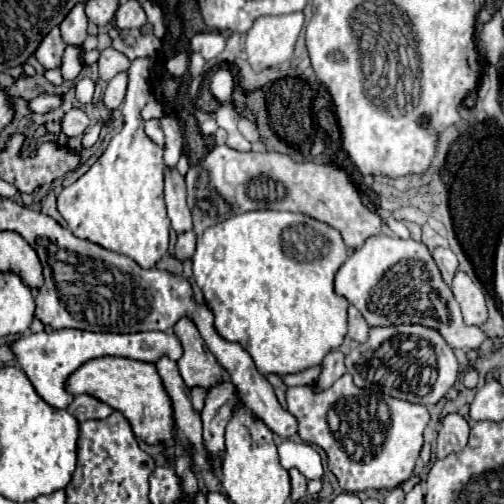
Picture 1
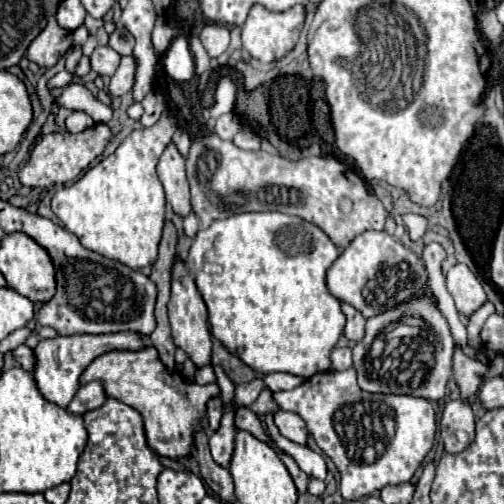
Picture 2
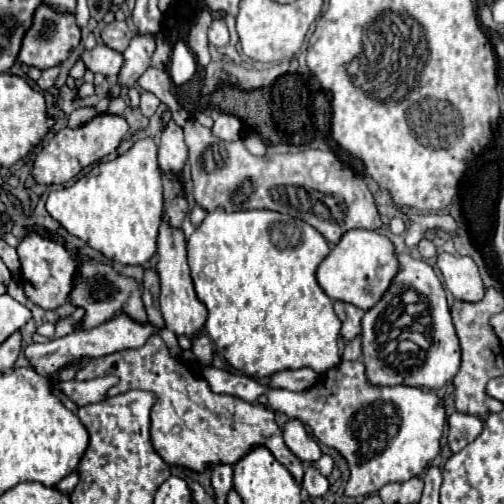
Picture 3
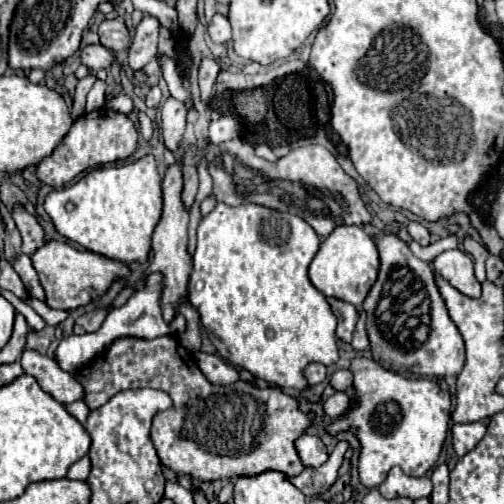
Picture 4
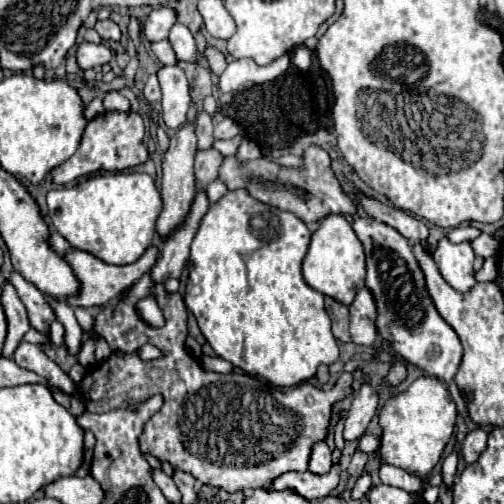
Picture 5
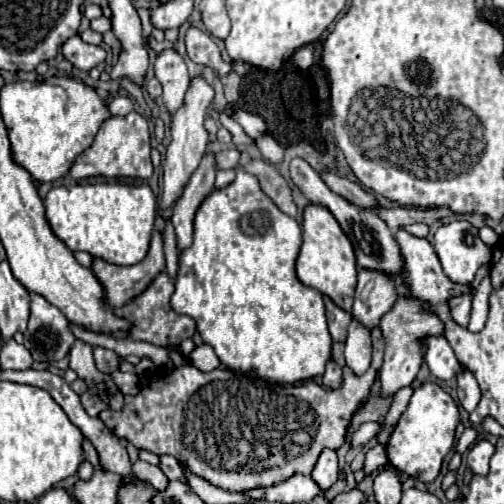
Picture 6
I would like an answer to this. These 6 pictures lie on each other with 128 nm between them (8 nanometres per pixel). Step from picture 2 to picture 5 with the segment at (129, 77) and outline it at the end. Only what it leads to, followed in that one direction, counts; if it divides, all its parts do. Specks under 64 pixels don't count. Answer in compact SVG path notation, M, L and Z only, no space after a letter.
M162 6L158 10L152 10L146 24L144 24L144 34L150 42L156 42L156 40L164 40L168 38L168 32L170 28L176 24L178 20L178 14L174 8L170 6Z

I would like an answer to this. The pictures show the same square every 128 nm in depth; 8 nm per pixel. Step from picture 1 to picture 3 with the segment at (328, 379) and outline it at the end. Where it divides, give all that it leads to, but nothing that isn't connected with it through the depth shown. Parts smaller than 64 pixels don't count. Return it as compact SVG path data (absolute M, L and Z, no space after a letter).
M356 336L354 340L350 340L344 348L344 354L342 354L344 360L358 360L362 358L362 348L360 348L360 336Z

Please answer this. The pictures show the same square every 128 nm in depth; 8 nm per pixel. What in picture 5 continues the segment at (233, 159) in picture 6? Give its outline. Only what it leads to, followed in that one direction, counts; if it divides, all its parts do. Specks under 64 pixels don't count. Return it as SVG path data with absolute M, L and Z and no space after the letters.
M210 148L206 152L198 152L196 164L194 164L196 188L198 190L204 190L212 180L218 178L222 162L224 162L224 156L218 150L214 150L214 148Z

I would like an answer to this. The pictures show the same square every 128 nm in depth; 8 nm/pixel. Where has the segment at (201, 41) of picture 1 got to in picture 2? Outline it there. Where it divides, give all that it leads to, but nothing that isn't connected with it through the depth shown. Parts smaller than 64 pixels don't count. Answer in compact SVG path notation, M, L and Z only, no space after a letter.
M206 24L200 32L200 40L208 50L210 58L218 58L230 44L230 28L226 24Z

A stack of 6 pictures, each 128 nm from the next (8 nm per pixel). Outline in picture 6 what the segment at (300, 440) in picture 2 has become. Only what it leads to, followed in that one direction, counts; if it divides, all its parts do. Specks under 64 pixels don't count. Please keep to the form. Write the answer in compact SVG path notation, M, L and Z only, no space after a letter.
M324 450L316 462L316 468L312 472L312 480L322 488L328 490L338 480L338 456L334 450Z

